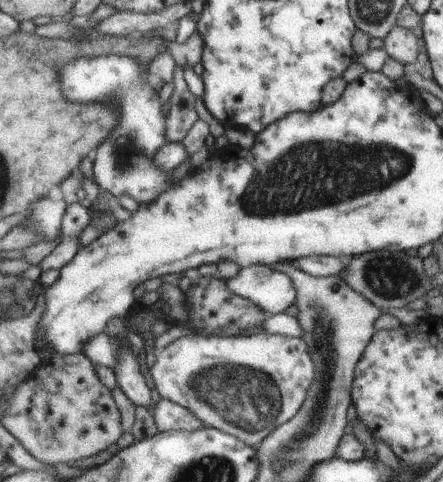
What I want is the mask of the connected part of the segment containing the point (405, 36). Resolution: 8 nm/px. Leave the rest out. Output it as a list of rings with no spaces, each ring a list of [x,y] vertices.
[[[393,25],[382,42],[387,57],[389,56],[405,66],[407,66],[407,62],[413,62],[417,56],[417,38],[409,32],[409,29]]]

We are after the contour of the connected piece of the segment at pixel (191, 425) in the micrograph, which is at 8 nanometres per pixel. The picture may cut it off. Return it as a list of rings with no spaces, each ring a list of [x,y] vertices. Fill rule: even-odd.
[[[161,399],[154,409],[154,422],[159,432],[169,432],[172,430],[203,430],[207,424],[203,424],[201,418],[195,416],[189,408],[181,406],[179,402],[169,399]]]

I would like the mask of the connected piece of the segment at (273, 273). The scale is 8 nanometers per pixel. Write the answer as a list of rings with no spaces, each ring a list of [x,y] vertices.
[[[269,265],[242,267],[237,278],[227,279],[227,288],[255,300],[270,315],[284,312],[297,300],[291,276]]]

